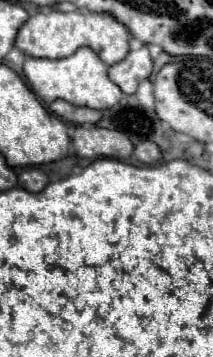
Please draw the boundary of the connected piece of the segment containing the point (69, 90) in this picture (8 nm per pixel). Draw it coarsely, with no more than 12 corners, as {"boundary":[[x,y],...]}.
{"boundary":[[88,47],[64,59],[26,57],[44,103],[102,111],[122,97]]}

